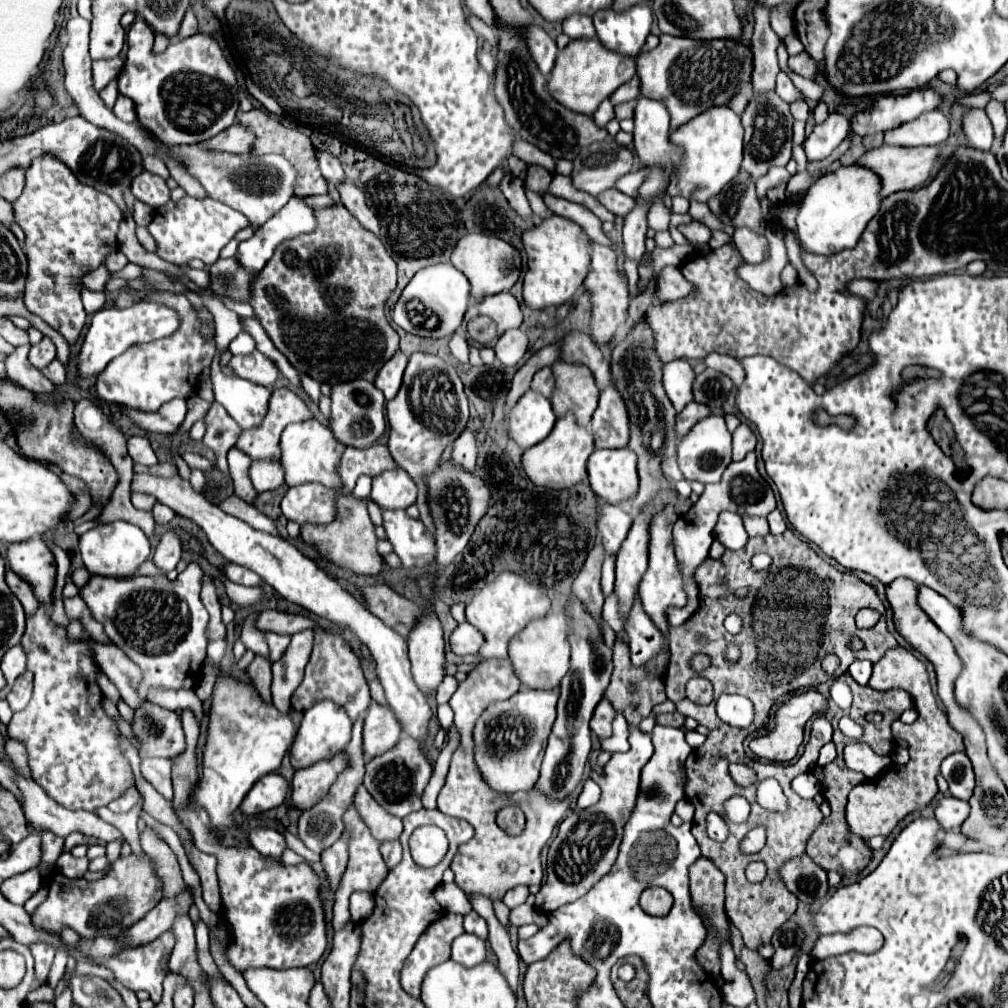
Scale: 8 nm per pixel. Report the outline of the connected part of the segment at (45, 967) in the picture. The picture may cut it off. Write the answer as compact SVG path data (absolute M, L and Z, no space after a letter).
M33 944L29 946L31 952L33 952L33 958L35 958L35 976L41 984L45 984L47 980L47 974L51 970L51 964L53 964L53 958L55 958L55 952L51 946L45 946L45 944Z

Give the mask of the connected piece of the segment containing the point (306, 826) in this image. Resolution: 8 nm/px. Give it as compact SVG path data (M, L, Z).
M363 716L355 722L355 726L353 726L353 738L351 738L351 742L347 744L347 754L349 754L349 768L337 778L337 782L331 786L331 790L327 792L327 796L321 800L321 802L317 802L313 808L309 808L309 810L303 810L303 814L301 814L301 818L299 818L299 838L303 840L303 844L309 848L309 850L313 850L313 852L317 852L317 854L321 854L325 848L329 848L329 846L333 846L333 842L337 842L337 838L341 838L341 832L343 832L343 820L341 820L341 816L343 816L343 812L347 810L347 806L353 802L353 794L355 794L355 790L357 790L357 786L363 782L363 774L365 774L365 762L363 762L363 740L361 740L361 728L363 728Z

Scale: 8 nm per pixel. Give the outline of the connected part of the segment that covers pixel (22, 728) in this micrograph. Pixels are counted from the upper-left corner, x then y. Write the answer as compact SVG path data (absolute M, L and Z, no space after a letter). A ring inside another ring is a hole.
M41 536L31 538L29 542L11 542L7 544L7 566L19 574L25 582L33 586L33 592L37 598L41 598L43 606L35 612L33 618L27 618L27 628L21 640L21 646L27 652L27 670L35 676L35 690L29 706L23 712L13 714L7 734L13 740L19 740L27 748L29 758L29 770L31 776L47 790L47 794L61 802L69 810L95 810L101 806L107 806L111 800L119 798L129 786L133 786L133 772L129 762L123 758L119 744L117 744L117 726L115 722L105 716L101 708L101 690L95 680L97 666L93 658L89 656L89 646L85 646L85 640L69 642L63 628L57 628L49 620L51 610L51 594L55 586L55 560L47 544Z

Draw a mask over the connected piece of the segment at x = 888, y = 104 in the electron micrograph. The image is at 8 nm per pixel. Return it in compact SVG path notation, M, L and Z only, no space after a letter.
M921 88L905 96L881 96L867 112L853 116L851 130L857 136L893 130L929 110L937 110L943 104L943 92L939 88Z

